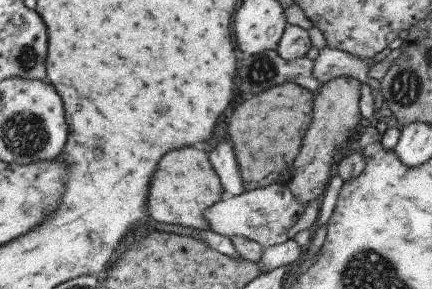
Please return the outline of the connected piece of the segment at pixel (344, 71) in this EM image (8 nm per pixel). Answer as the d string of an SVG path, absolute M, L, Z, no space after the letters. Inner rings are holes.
M327 45L319 51L314 63L314 77L321 84L328 83L338 77L354 77L363 84L369 83L370 69L380 58L360 59L351 53L332 49Z

